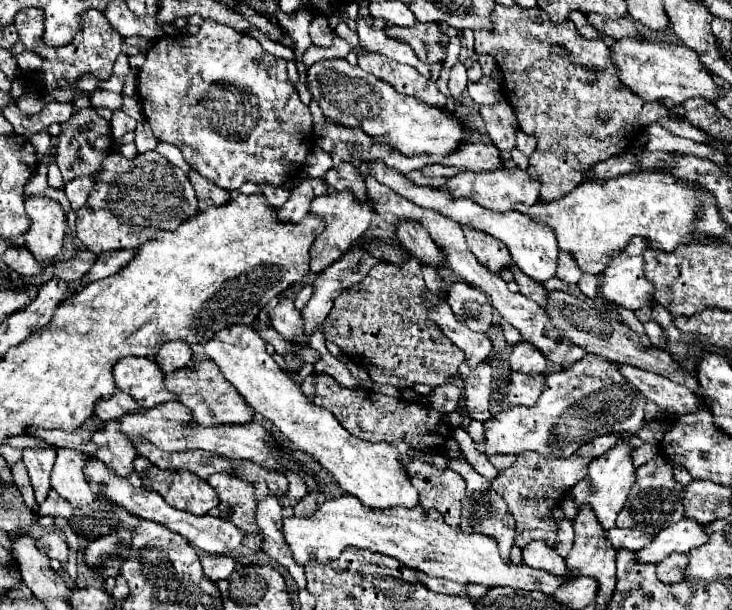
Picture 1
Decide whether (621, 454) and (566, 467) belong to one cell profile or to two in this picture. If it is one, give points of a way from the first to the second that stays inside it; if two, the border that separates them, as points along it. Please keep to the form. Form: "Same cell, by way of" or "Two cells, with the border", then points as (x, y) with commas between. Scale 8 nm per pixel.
Two cells, with the border (570, 493), (572, 487), (575, 487), (581, 480), (587, 477), (588, 465), (595, 458), (606, 454), (611, 448), (614, 448), (620, 437)

